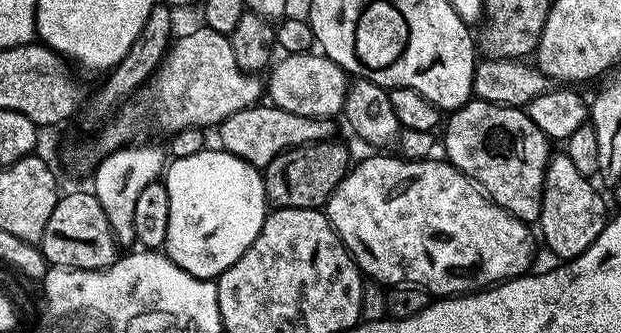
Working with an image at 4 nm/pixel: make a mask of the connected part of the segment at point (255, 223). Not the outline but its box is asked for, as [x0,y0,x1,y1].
[163,147,269,279]

